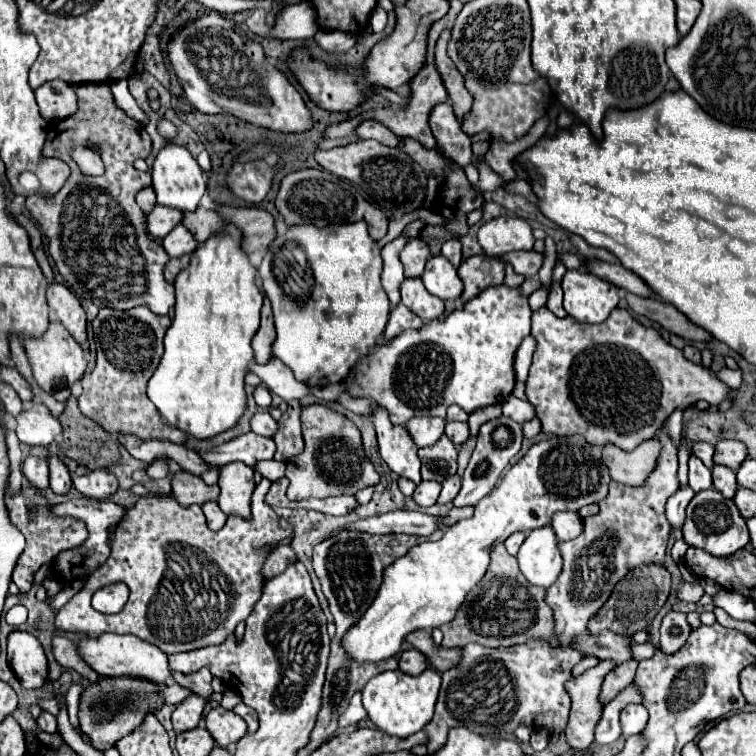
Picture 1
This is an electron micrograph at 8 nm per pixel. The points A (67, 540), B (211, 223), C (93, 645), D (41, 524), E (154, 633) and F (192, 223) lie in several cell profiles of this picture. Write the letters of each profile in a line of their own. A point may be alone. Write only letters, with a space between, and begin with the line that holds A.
A D
B F
C
E

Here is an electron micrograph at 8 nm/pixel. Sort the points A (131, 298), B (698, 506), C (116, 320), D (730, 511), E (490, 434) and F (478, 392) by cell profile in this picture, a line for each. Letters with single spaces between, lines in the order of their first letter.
A
B D
C
E
F

